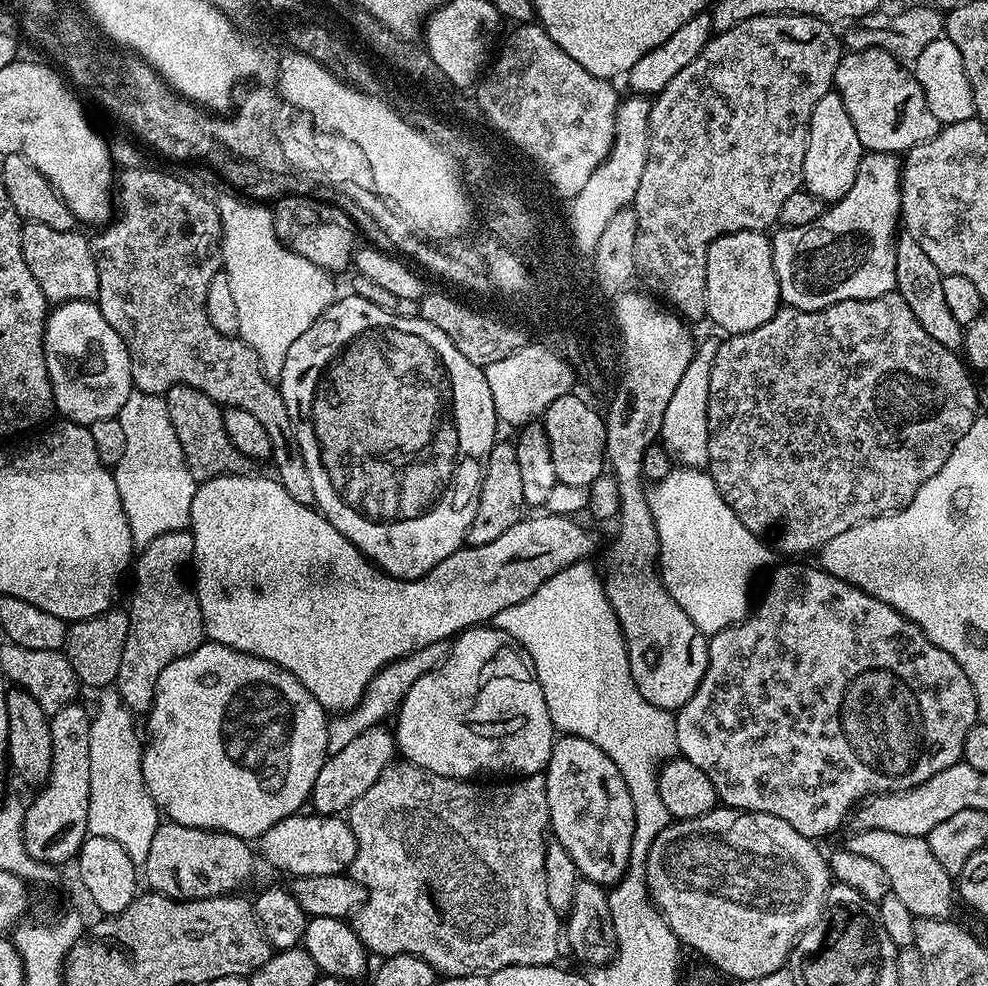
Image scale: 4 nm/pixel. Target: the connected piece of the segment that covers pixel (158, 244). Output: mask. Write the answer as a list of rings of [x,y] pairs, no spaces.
[[[128,168],[121,176],[119,173],[114,208],[115,219],[103,225],[97,231],[100,233],[91,237],[90,243],[98,266],[96,300],[102,318],[114,326],[118,338],[122,338],[130,354],[133,389],[159,396],[167,394],[176,384],[185,384],[194,390],[202,390],[202,394],[221,406],[250,410],[250,414],[262,422],[270,438],[270,464],[276,467],[275,479],[280,481],[294,502],[315,505],[310,470],[306,470],[306,458],[302,458],[302,446],[298,446],[298,438],[290,422],[290,410],[286,410],[286,402],[282,402],[279,387],[266,378],[262,362],[258,362],[258,354],[250,350],[248,343],[214,330],[206,314],[208,283],[214,274],[222,271],[222,222],[215,203],[207,200],[194,185],[168,172],[159,172],[156,168]]]

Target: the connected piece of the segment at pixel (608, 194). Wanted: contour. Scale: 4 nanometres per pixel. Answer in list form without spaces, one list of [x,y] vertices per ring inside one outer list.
[[[628,94],[628,97],[621,99],[616,105],[616,121],[614,122],[614,142],[612,149],[608,152],[608,156],[598,166],[598,170],[594,170],[594,174],[590,174],[587,178],[587,185],[583,191],[572,198],[572,204],[575,212],[571,213],[571,221],[576,227],[576,241],[578,246],[575,251],[582,254],[592,254],[595,247],[598,246],[598,240],[602,235],[602,230],[610,223],[610,218],[629,207],[632,200],[638,194],[638,182],[642,182],[642,170],[646,170],[646,154],[648,153],[648,127],[650,126],[650,110],[652,109],[652,100],[647,96],[639,94]]]

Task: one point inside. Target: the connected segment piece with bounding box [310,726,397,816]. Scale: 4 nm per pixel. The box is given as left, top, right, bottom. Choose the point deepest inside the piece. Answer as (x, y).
(346, 774)

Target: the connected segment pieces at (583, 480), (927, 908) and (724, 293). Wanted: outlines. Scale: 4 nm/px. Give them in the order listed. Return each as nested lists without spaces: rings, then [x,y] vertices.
[[[569,394],[550,402],[542,417],[544,433],[550,442],[550,458],[554,458],[554,474],[559,483],[570,486],[594,485],[600,471],[606,468],[606,430],[604,416],[596,413],[582,397]]]
[[[856,830],[851,834],[853,836],[846,840],[850,854],[871,858],[877,866],[882,866],[886,878],[890,878],[892,892],[898,894],[912,916],[948,918],[953,915],[953,873],[942,870],[942,865],[938,863],[938,858],[934,858],[925,837],[894,834],[894,830]]]
[[[735,232],[726,234],[714,242],[706,250],[706,306],[707,319],[713,320],[724,334],[749,332],[758,330],[782,307],[778,274],[774,274],[772,261],[772,241],[764,232]]]

